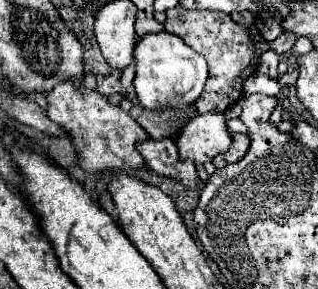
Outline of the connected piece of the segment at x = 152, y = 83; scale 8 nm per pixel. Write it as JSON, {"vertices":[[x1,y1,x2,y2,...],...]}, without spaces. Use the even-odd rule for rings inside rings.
{"vertices":[[170,32,148,34,142,40,138,40,134,50,134,62,136,62,134,90,138,102,148,110,156,110,156,108,178,110,194,104,200,98,204,84,208,80,206,60,190,46,186,46,182,38]]}

